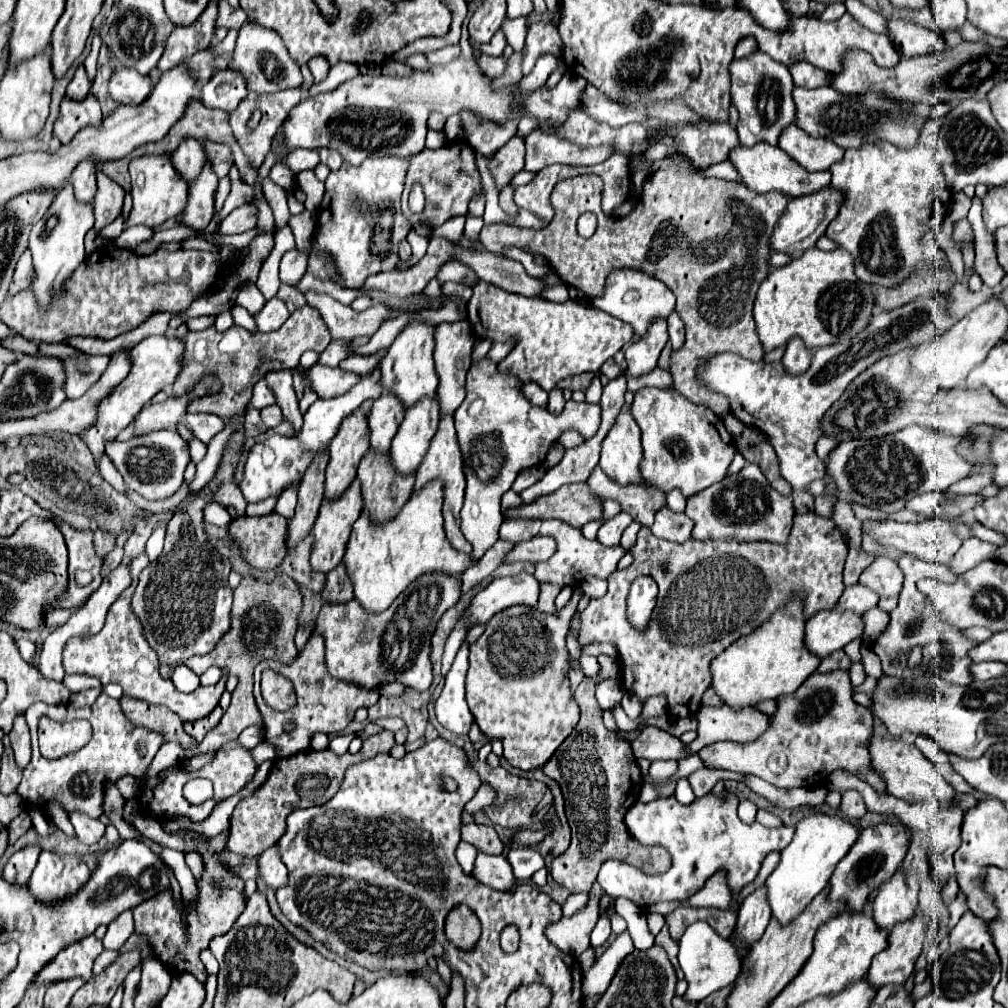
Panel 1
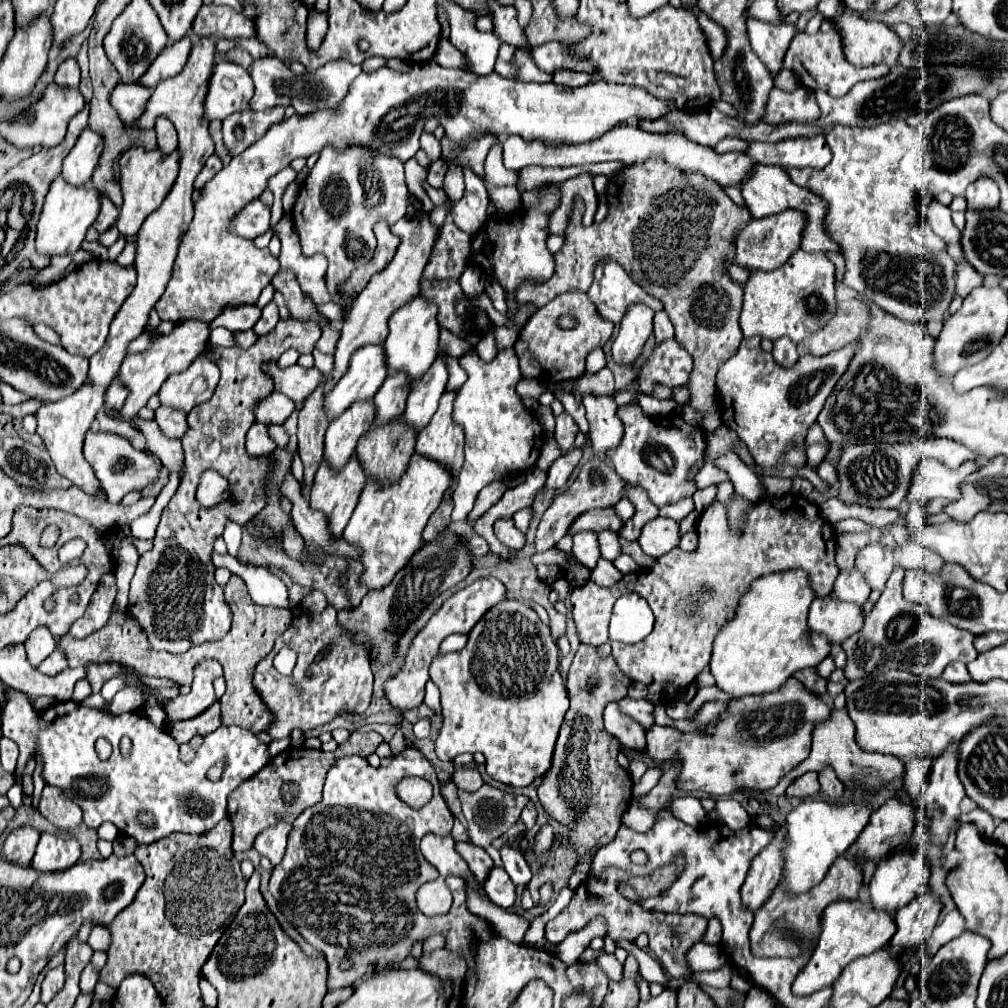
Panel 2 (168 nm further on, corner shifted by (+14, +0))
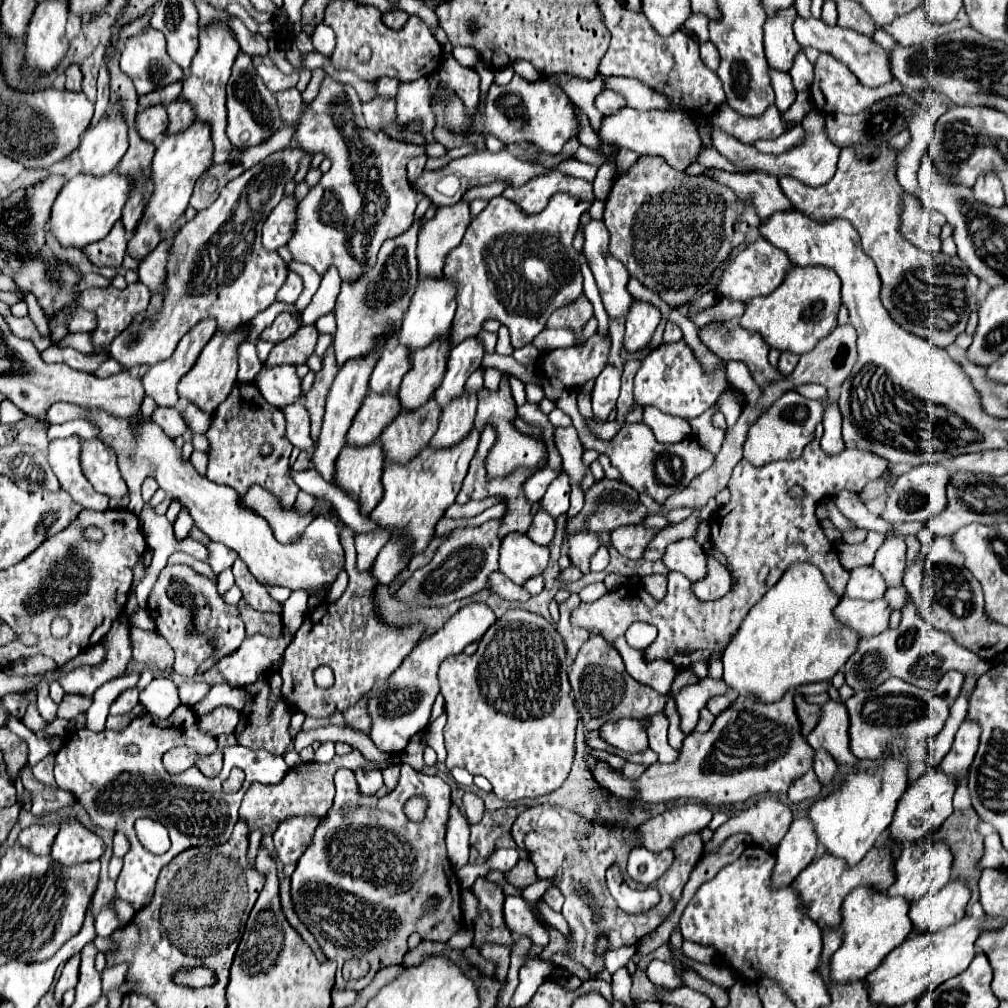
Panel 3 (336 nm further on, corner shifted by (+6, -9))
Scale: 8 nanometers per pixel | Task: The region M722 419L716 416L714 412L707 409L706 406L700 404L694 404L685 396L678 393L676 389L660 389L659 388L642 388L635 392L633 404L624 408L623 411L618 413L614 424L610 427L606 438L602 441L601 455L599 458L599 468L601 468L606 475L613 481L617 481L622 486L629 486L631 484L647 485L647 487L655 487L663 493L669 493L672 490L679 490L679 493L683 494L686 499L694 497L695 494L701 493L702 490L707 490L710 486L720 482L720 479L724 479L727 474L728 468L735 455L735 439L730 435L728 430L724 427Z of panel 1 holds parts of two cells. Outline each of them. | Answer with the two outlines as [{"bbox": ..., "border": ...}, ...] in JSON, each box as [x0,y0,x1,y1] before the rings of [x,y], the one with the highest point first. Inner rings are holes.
[{"bbox":[628,387,735,499],"border":[[[644,387],[635,392],[633,404],[628,409],[641,431],[643,458],[639,473],[647,487],[655,487],[663,493],[679,490],[688,499],[724,479],[735,455],[735,439],[724,427],[723,420],[706,406],[694,404],[676,389]]]},{"bbox":[598,407,645,486],"border":[[[626,407],[618,413],[602,441],[598,466],[622,486],[645,485],[639,473],[642,458],[641,431]]]}]

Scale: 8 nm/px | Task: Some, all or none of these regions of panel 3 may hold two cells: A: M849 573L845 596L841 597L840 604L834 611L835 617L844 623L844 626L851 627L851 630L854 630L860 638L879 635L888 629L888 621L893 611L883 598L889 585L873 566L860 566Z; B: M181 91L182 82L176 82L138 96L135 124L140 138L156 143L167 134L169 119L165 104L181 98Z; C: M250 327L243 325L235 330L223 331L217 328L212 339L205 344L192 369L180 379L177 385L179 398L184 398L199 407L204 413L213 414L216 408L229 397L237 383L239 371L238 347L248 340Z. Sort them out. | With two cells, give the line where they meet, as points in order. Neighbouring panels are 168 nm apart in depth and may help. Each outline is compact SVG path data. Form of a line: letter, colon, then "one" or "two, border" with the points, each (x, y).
A: two, border (845, 596), (863, 600), (882, 598)
B: two, border (164, 105), (156, 104), (142, 110), (137, 110)
C: one

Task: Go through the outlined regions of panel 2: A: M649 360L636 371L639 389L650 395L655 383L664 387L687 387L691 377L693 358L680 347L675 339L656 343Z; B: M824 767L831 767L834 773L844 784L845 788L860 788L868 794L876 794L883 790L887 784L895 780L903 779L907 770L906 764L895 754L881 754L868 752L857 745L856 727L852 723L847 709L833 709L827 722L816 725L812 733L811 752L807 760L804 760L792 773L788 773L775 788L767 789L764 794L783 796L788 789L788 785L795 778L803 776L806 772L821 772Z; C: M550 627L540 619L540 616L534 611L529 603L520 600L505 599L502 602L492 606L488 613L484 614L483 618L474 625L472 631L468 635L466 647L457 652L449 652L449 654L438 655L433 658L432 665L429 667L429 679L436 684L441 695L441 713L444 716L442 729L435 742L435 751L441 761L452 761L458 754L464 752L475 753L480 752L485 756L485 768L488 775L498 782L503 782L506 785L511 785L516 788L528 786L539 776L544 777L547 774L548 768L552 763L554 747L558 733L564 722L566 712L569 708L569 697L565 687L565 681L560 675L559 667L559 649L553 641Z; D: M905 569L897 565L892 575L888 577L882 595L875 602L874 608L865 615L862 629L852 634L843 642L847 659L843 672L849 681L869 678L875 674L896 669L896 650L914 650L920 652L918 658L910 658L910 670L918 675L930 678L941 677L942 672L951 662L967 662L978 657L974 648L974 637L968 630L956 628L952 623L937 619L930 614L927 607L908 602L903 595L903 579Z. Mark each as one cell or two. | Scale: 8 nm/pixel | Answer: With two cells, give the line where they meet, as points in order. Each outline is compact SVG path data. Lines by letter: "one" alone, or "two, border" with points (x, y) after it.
A: one
B: one
C: one
D: one

